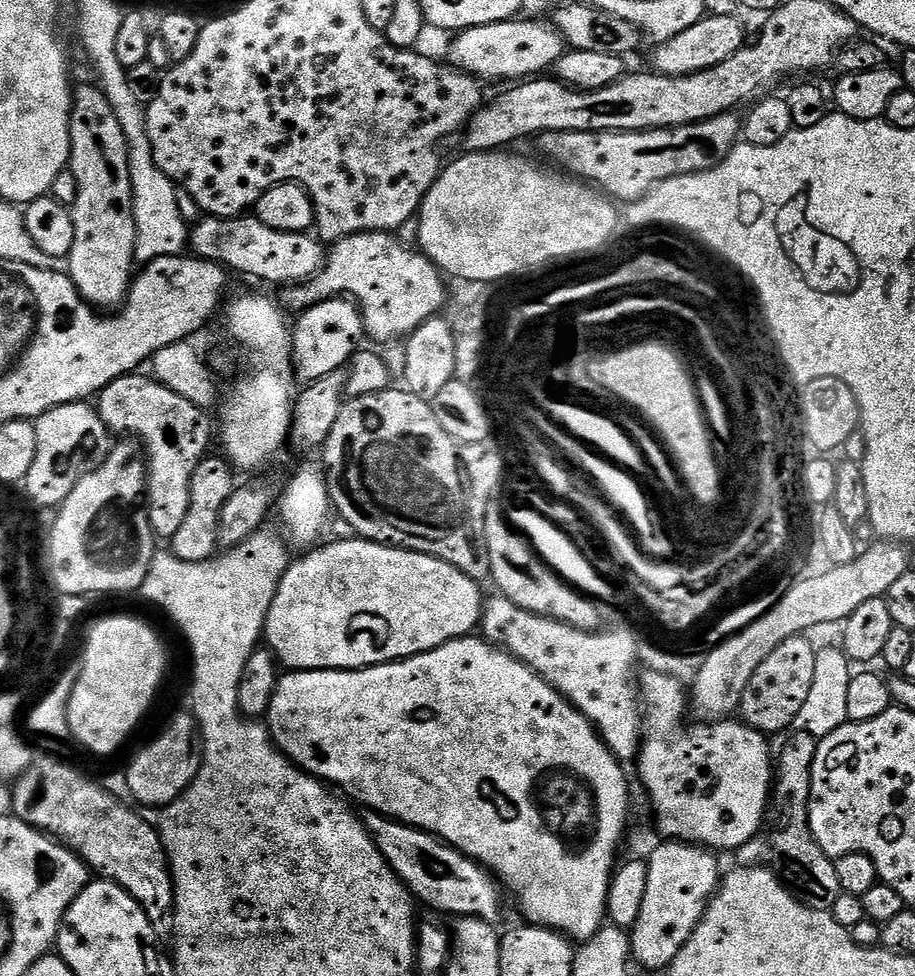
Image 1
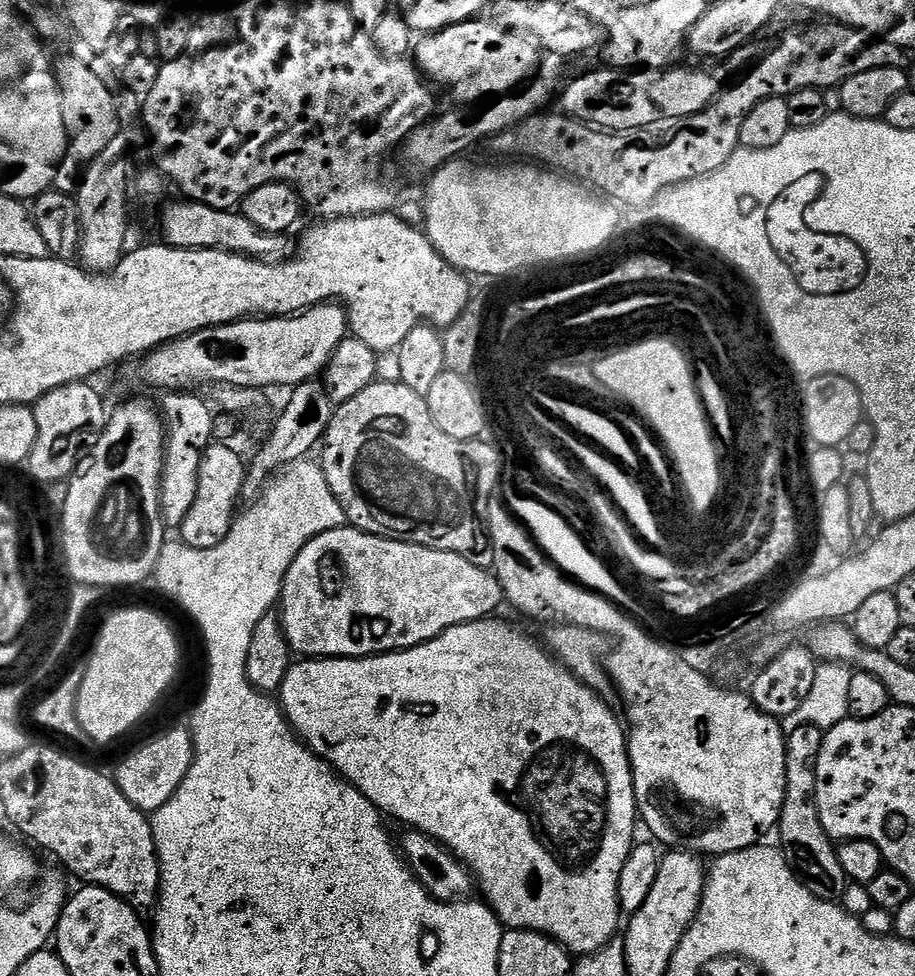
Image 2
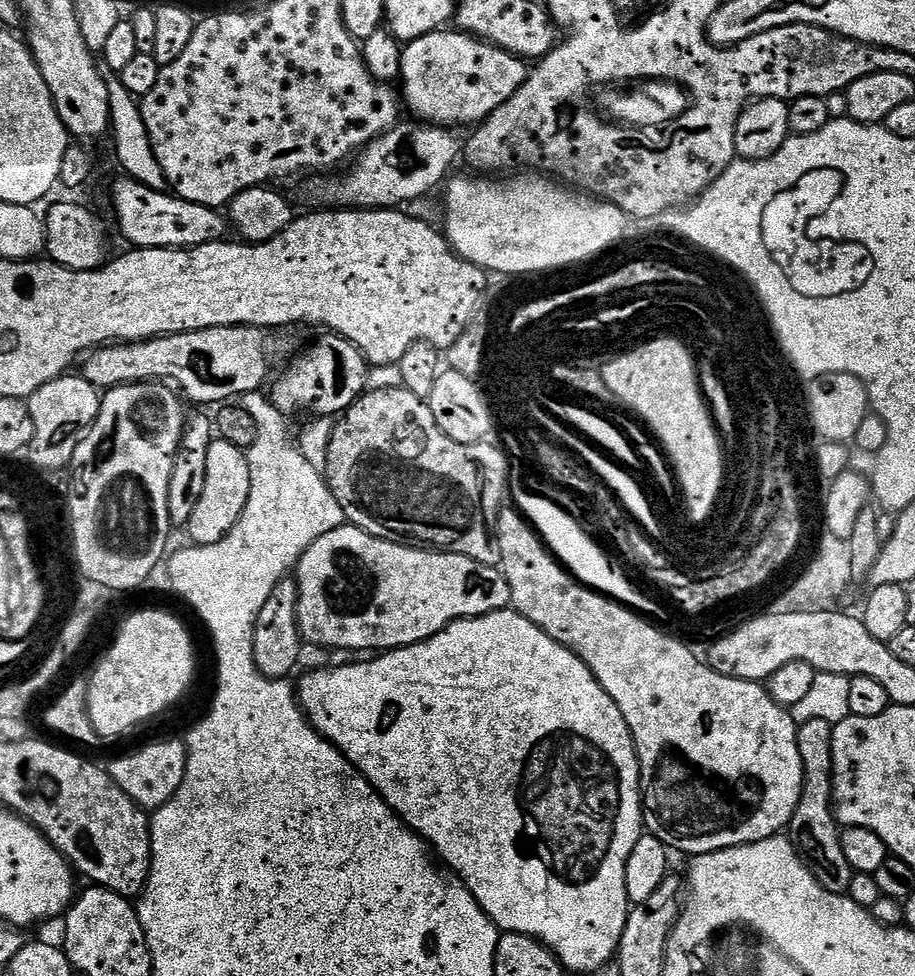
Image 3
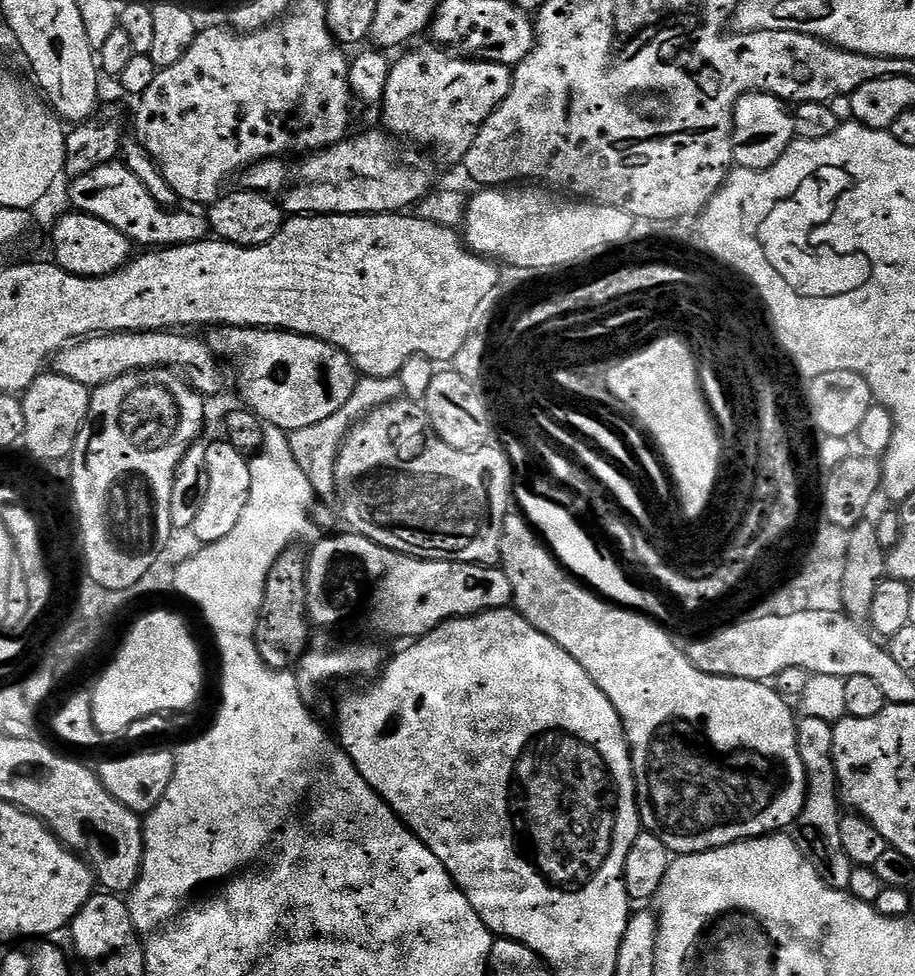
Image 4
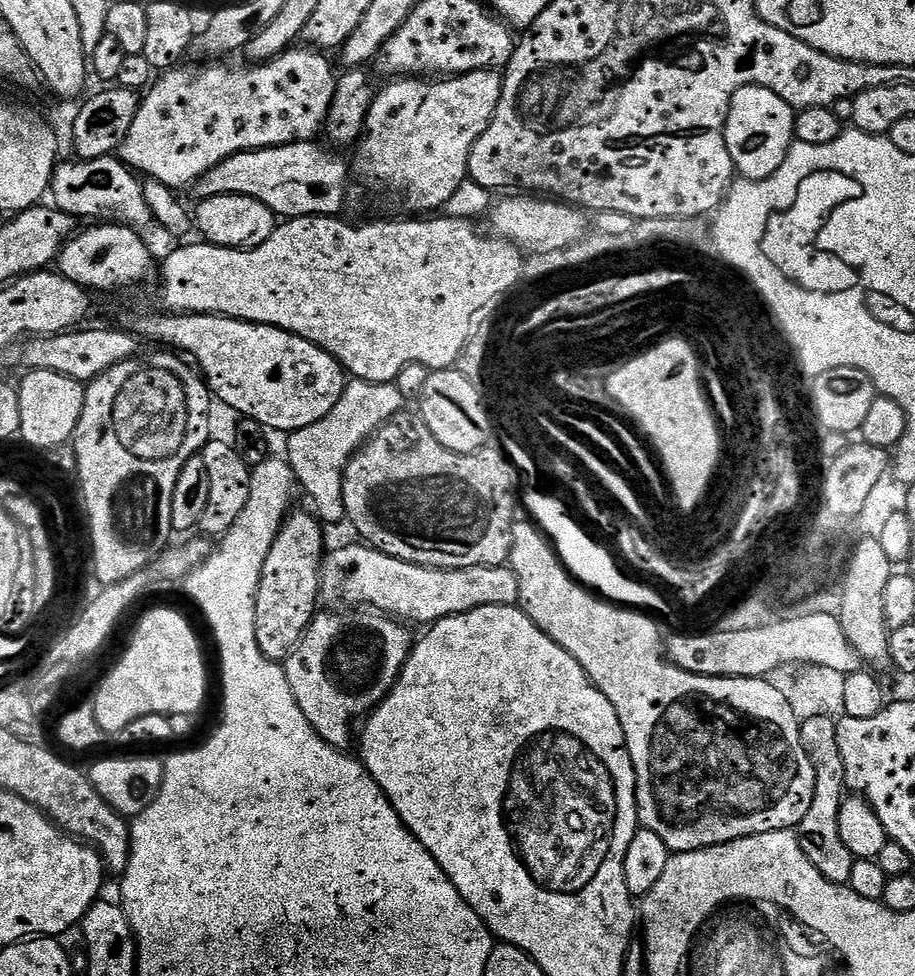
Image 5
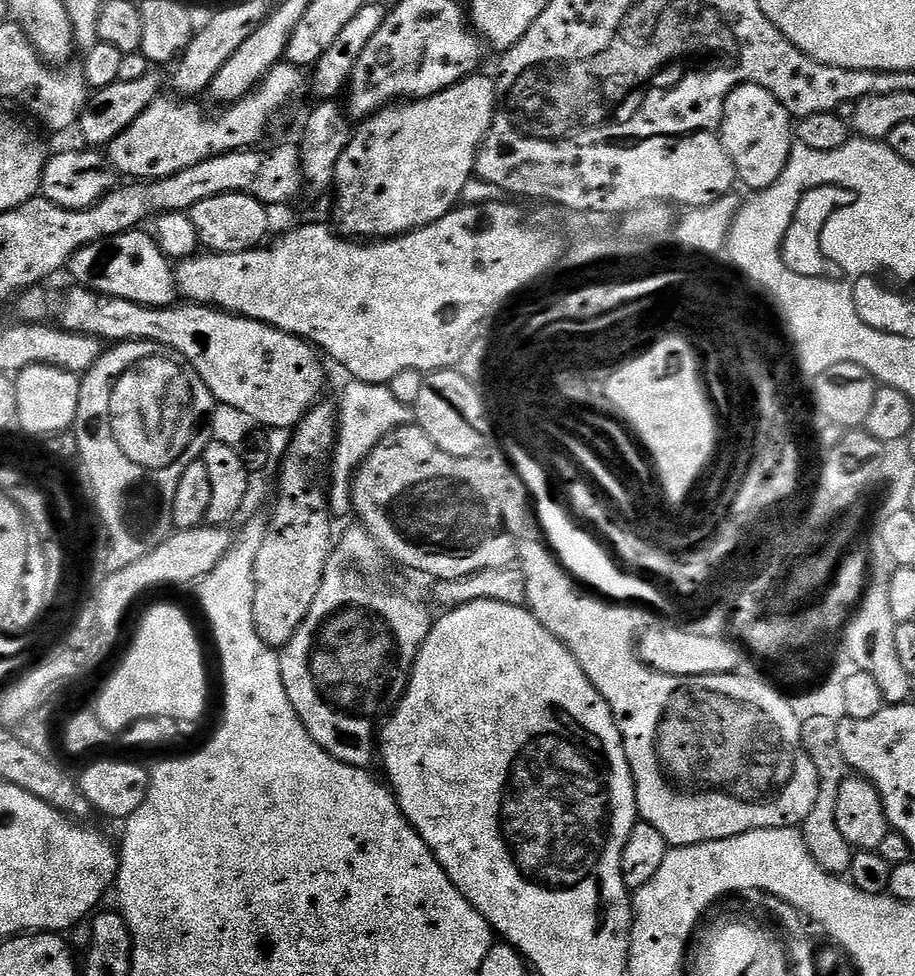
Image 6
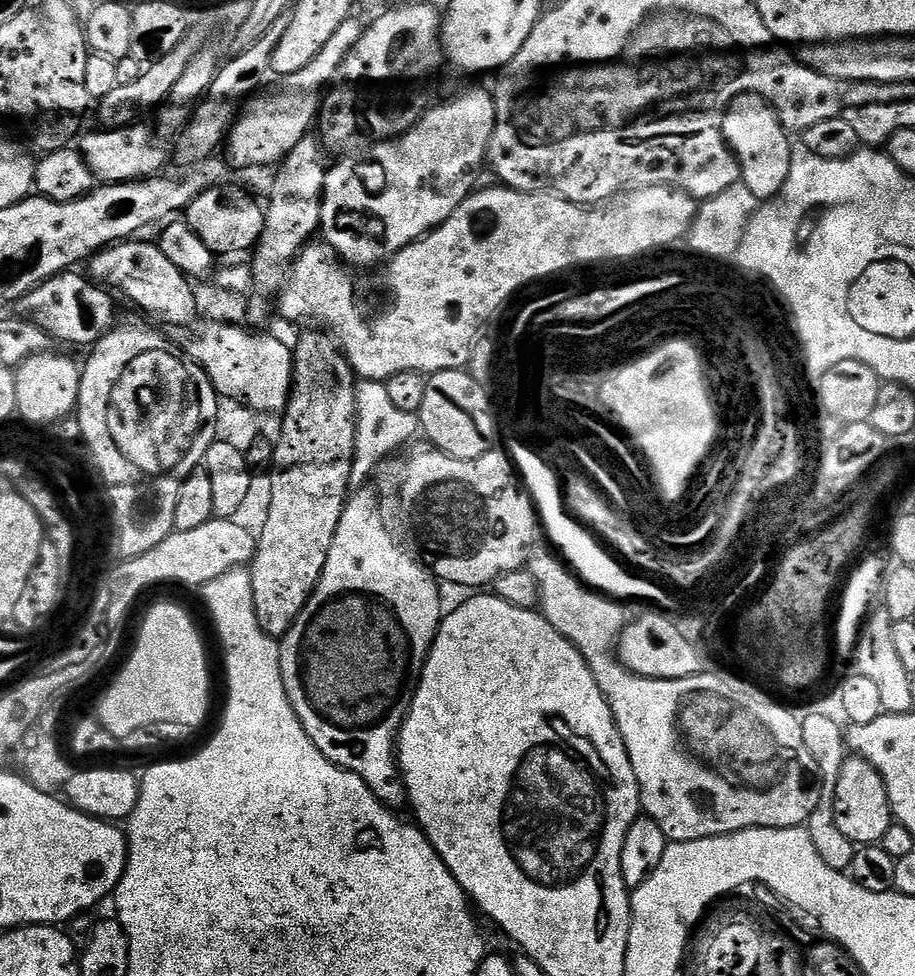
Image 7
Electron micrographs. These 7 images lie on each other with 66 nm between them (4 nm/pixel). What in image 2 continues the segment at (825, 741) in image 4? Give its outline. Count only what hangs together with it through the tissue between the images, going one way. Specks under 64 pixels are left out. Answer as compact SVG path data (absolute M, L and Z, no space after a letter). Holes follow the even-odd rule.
M801 725L788 738L788 799L780 815L778 833L779 847L788 857L796 875L818 898L840 902L848 889L849 879L838 862L837 845L826 834L816 809L816 767L822 750L825 731L816 725Z

